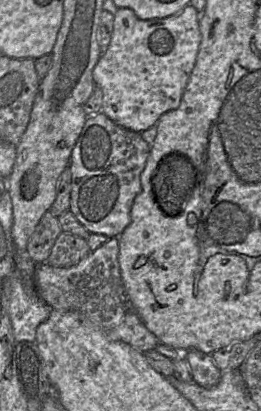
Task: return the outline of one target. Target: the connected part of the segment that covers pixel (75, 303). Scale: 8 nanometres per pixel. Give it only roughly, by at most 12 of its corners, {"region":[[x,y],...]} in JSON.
{"region":[[111,238],[74,266],[37,264],[36,291],[142,353],[160,344],[125,293]]}

